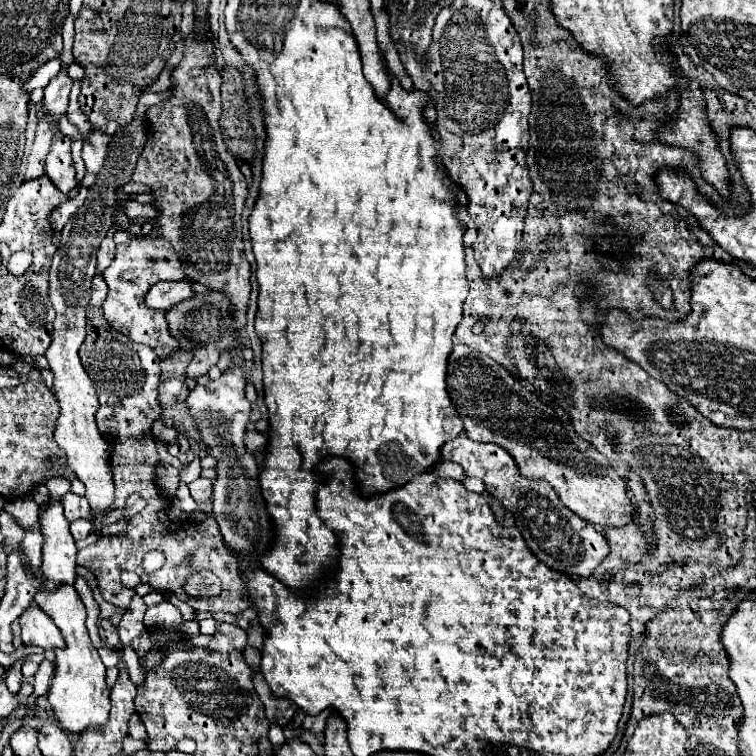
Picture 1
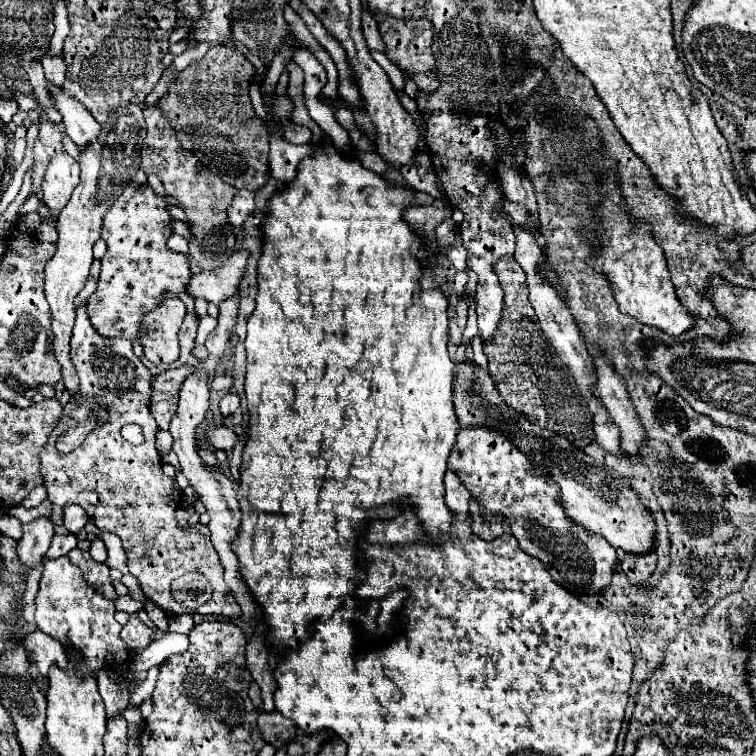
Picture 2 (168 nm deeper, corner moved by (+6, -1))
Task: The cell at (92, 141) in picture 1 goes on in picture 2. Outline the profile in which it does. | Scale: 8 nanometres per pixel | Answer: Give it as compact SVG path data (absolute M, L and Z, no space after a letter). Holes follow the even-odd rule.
M48 86L48 90L54 96L54 106L64 116L66 134L74 140L74 144L82 152L84 146L88 146L88 142L92 142L92 138L96 138L96 134L100 134L100 124L92 118L92 114L88 114L88 110L76 98L66 96L62 90L58 90L54 86Z

